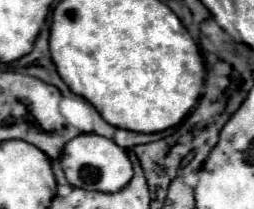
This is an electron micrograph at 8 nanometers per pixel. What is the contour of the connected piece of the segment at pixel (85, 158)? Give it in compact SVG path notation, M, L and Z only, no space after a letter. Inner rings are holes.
M89 133L89 135L77 135L75 139L71 139L61 155L61 167L65 171L67 181L73 187L81 187L87 191L119 191L123 189L129 179L133 177L133 169L131 169L131 161L125 153L125 149L121 149L119 145L115 145L111 139Z

